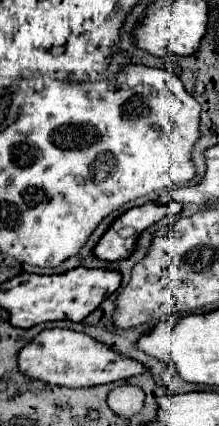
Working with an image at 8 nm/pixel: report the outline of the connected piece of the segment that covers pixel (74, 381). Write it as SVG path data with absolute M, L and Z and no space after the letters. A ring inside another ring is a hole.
M42 330L30 346L20 350L18 356L20 362L20 372L26 376L34 376L38 380L46 380L48 384L58 384L58 386L100 386L100 384L110 384L118 380L128 380L132 376L144 374L148 368L142 366L138 360L128 358L106 344L90 338L88 334L74 332L74 330Z

